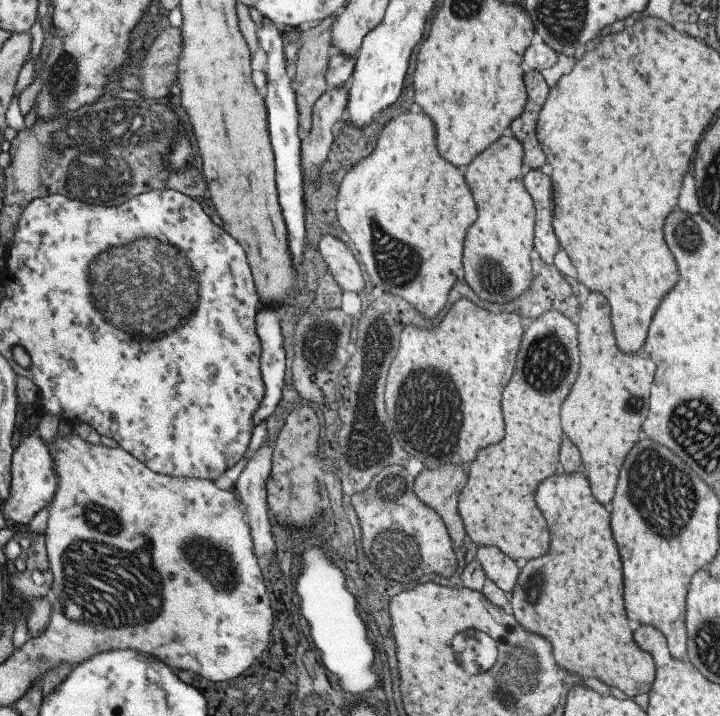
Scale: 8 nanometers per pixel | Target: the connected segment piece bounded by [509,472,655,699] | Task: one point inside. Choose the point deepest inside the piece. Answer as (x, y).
(572, 596)

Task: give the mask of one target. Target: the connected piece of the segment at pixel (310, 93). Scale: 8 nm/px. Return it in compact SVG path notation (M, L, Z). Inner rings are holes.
M324 18L316 26L300 33L301 46L296 53L297 61L295 64L294 75L291 79L297 82L295 90L296 110L299 115L299 128L303 132L308 132L311 124L312 108L315 100L325 92L325 72L327 72L328 60L331 48L331 24L333 18Z

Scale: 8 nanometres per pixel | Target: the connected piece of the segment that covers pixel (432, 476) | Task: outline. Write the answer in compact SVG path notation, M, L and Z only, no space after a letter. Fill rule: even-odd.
M443 464L439 468L421 468L413 479L415 496L431 508L443 521L449 538L456 550L464 542L465 530L457 512L457 501L467 476L456 464Z

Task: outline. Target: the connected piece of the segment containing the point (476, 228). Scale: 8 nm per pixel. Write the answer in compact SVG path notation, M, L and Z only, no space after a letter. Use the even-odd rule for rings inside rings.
M501 135L465 170L465 182L477 206L477 218L463 240L465 282L481 300L492 304L509 304L531 286L529 253L533 249L535 210L523 186L522 158L521 143L515 137Z

